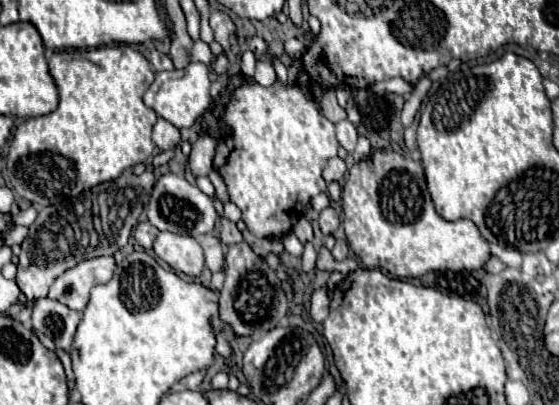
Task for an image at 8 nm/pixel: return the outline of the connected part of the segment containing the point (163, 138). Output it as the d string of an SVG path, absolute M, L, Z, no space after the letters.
M159 117L155 127L153 127L153 141L161 151L175 149L179 145L179 141L181 141L181 133L173 123Z

